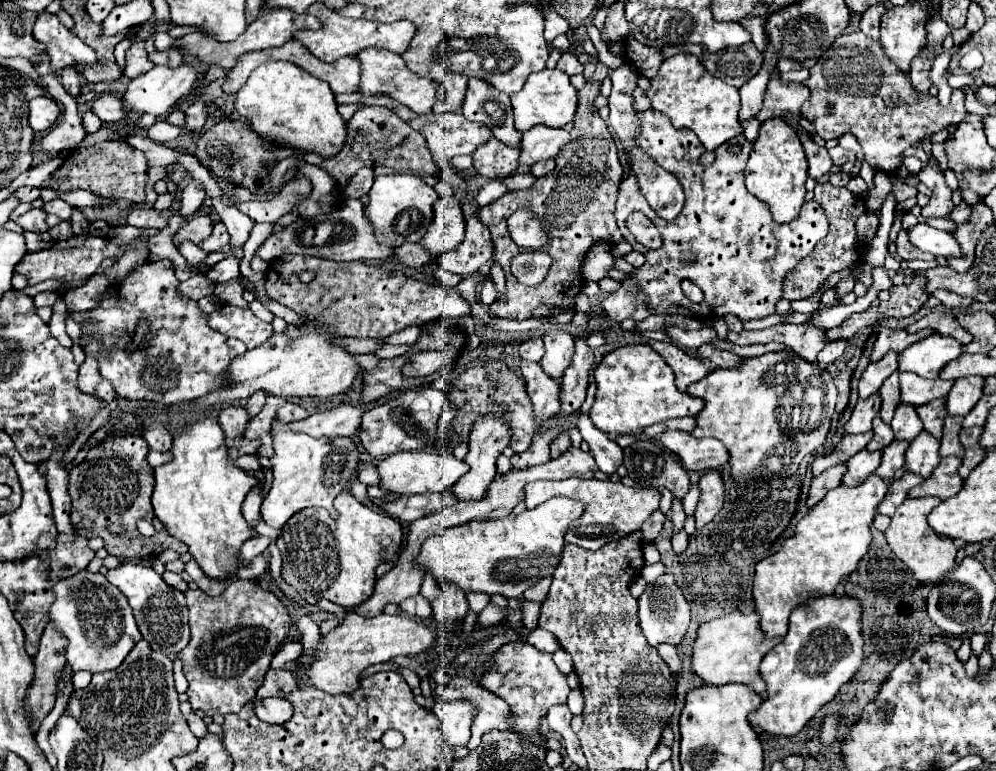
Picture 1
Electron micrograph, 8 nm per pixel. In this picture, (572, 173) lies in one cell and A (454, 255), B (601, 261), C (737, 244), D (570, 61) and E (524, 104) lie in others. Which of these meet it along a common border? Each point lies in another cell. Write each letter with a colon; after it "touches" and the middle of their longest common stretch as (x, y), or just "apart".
A: touches (489, 233)
B: touches (587, 252)
C: touches (614, 211)
D: touches (581, 63)
E: touches (578, 106)

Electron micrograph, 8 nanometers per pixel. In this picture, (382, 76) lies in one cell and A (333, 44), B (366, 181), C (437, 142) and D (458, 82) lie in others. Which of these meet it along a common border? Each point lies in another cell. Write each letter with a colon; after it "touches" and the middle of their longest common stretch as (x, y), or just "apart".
A: touches (380, 48)
B: apart
C: touches (425, 114)
D: touches (438, 98)

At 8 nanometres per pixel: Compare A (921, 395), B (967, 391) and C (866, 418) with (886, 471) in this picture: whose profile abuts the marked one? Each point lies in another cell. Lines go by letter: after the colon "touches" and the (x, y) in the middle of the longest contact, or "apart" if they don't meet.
A: apart
B: apart
C: apart

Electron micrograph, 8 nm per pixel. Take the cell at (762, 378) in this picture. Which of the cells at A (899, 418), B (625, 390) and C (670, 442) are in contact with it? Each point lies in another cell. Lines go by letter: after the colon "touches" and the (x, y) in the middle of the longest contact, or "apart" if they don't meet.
A: apart
B: touches (698, 397)
C: touches (717, 439)

